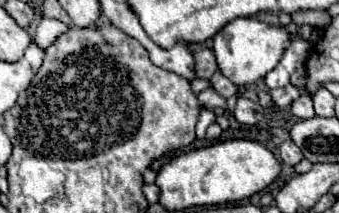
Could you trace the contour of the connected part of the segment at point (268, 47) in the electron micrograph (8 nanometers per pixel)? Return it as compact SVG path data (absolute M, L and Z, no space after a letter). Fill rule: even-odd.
M234 19L228 25L224 25L212 39L212 51L216 55L220 73L238 87L256 83L268 71L272 71L288 45L290 35L284 27L270 27L258 19Z

